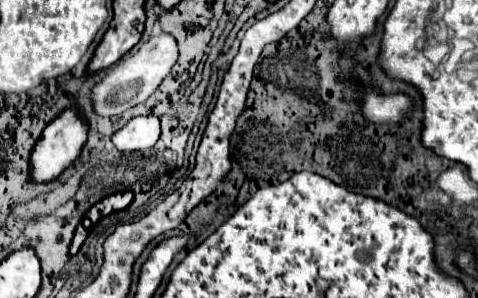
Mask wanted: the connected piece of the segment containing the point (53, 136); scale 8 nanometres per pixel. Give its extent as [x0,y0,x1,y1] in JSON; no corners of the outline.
[30,109,88,183]

